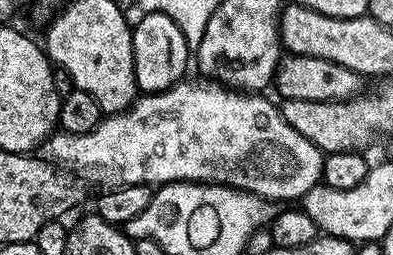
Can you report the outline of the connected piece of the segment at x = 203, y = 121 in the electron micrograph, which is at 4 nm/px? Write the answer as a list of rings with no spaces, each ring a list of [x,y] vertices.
[[[183,80],[157,94],[143,93],[135,98],[133,106],[121,114],[103,117],[102,123],[92,128],[92,132],[51,134],[48,139],[49,161],[83,179],[98,178],[106,182],[102,184],[149,184],[157,188],[168,182],[204,182],[247,190],[267,200],[298,200],[313,186],[319,185],[324,157],[322,151],[316,148],[313,140],[307,135],[305,138],[294,127],[297,125],[281,113],[277,105],[273,106],[266,96],[254,92],[231,90],[209,80],[198,81],[202,82]]]

